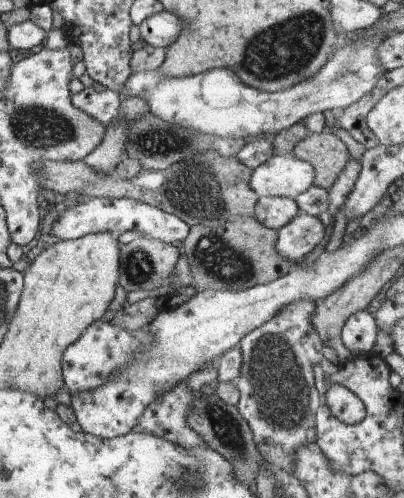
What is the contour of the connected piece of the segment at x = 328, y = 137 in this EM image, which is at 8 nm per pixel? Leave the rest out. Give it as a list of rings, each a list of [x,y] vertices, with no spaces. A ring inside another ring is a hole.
[[[328,130],[310,133],[293,146],[292,154],[314,167],[313,184],[327,191],[335,183],[350,158],[344,142]]]

